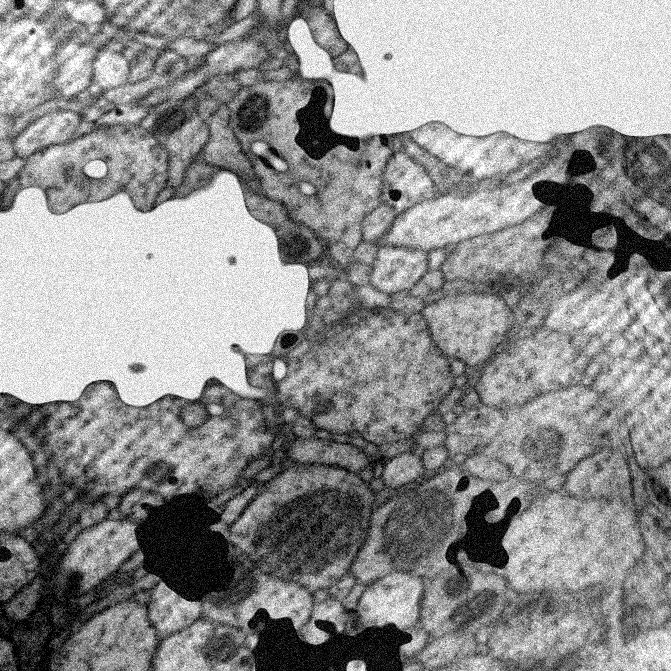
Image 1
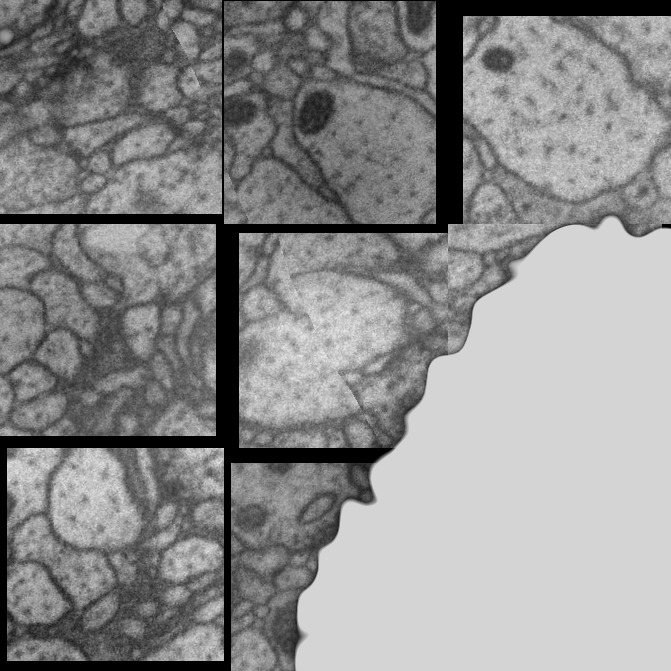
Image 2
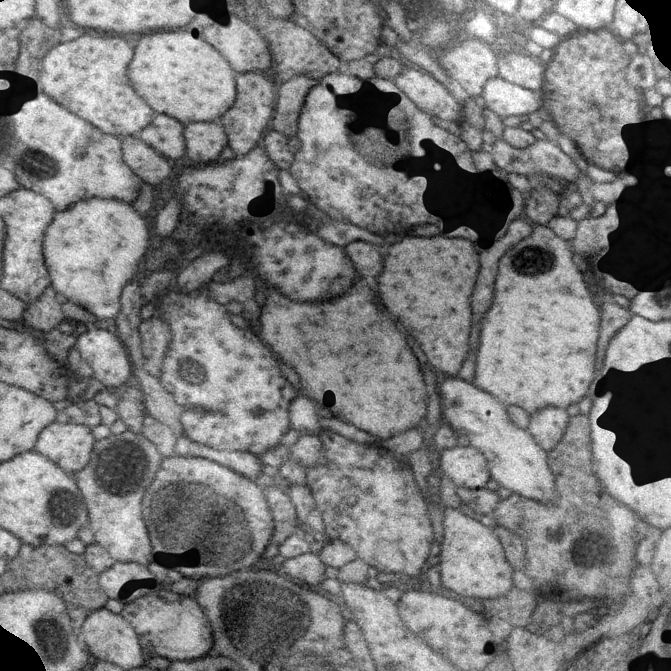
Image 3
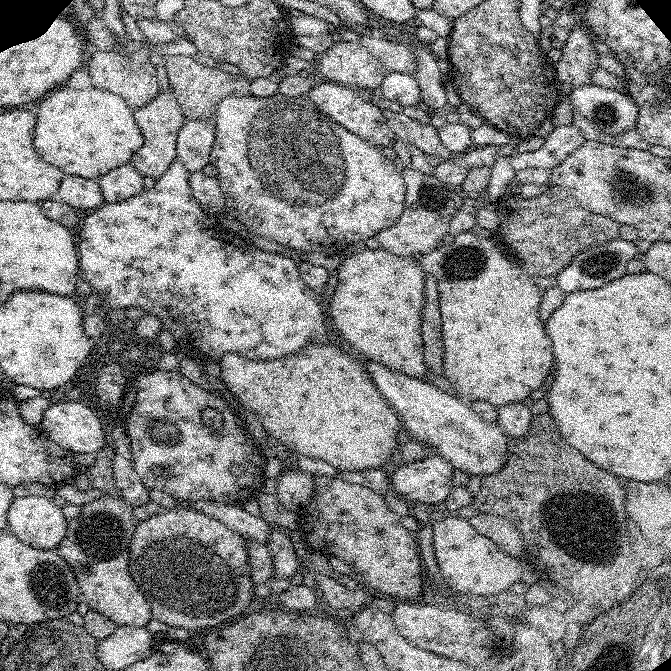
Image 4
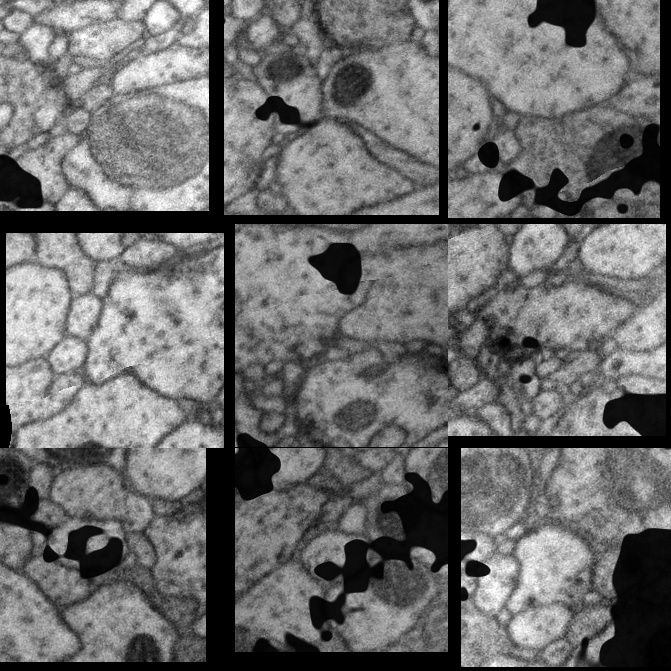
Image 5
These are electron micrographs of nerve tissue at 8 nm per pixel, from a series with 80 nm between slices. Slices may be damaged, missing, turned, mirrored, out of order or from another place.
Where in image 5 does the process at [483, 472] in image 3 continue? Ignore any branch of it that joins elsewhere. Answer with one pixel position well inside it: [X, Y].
[538, 244]

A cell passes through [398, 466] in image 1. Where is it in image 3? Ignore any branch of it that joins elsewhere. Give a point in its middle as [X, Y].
[306, 568]

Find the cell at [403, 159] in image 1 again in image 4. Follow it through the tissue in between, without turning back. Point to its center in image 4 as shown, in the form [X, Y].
[514, 421]

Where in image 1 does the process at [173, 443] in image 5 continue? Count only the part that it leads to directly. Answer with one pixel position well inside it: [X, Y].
[0, 493]

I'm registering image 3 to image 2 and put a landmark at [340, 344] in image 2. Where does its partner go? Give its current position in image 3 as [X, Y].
[345, 375]

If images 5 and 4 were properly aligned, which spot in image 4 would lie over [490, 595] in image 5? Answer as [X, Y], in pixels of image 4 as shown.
[115, 659]

